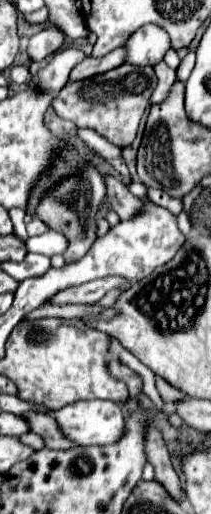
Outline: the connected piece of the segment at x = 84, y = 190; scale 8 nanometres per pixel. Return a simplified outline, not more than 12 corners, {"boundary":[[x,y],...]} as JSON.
{"boundary":[[93,167],[39,203],[37,217],[79,261],[95,241],[105,179]]}

